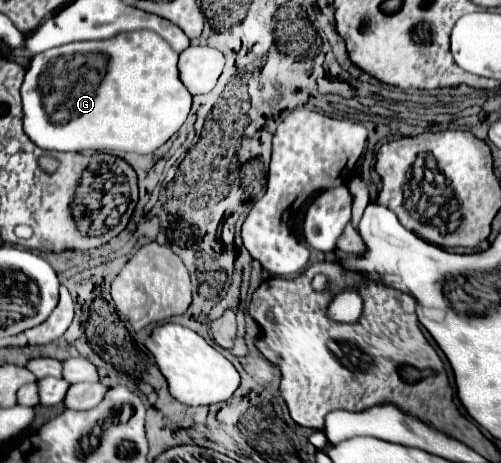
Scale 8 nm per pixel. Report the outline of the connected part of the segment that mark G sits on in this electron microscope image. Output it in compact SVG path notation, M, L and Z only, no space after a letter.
M152 31L120 33L104 41L68 43L36 55L22 83L24 131L42 149L48 151L130 151L154 153L186 121L192 95L178 77L178 53Z

